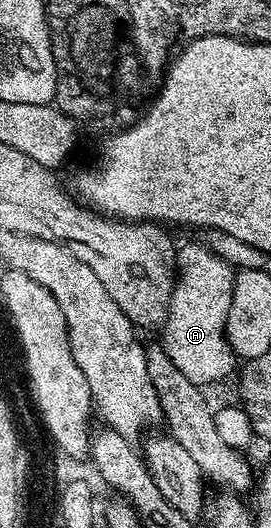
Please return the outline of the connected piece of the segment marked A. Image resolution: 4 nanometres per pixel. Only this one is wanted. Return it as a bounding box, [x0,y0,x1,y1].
[159,244,235,384]

